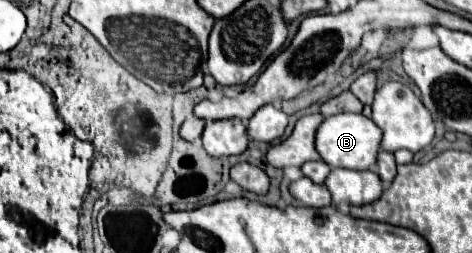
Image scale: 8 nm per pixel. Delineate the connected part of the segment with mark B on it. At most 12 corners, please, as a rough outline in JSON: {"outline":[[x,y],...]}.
{"outline":[[335,114],[315,146],[333,168],[371,170],[383,132],[363,114]]}

